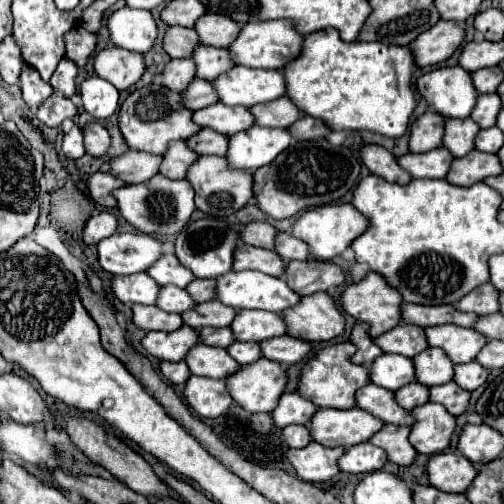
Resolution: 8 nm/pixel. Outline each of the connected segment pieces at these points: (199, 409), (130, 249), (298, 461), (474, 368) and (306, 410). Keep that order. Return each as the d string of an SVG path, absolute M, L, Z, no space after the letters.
M191 375L185 383L183 397L195 415L201 419L215 419L231 407L233 399L225 393L225 379L209 379Z
M115 233L97 245L99 265L111 275L141 273L161 257L161 241L145 233Z
M311 441L307 447L289 449L287 459L297 471L299 479L309 483L321 483L329 481L339 473L337 457L341 457L341 453L343 449L329 449Z
M477 361L471 363L463 363L463 365L455 365L455 375L453 381L465 389L465 391L475 391L477 387L481 387L489 375L489 371L481 365L477 365Z
M283 393L279 397L277 407L271 411L273 415L273 423L277 427L285 427L285 425L307 425L313 417L313 411L317 411L317 407L311 401L305 401L303 397L297 397L297 393Z

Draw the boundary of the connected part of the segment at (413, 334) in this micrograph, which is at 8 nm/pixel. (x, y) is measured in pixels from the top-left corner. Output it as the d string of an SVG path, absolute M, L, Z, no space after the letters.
M399 323L397 327L393 327L393 331L375 337L373 343L379 345L383 353L397 353L403 357L415 357L427 347L425 331L417 325L405 325L405 323Z

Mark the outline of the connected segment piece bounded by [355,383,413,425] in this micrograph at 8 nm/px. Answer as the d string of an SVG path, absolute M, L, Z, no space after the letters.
M373 383L357 389L355 401L357 401L359 409L375 415L383 423L413 425L413 417L393 401L393 393L387 389L381 389Z

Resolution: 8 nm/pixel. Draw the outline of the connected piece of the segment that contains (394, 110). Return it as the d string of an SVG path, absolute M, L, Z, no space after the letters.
M331 27L305 35L299 57L291 59L283 69L285 77L285 95L297 105L305 115L321 119L331 131L371 131L385 137L401 137L409 123L411 113L415 109L415 89L411 83L415 61L407 47L383 45L383 43L345 43L339 39L339 33Z

